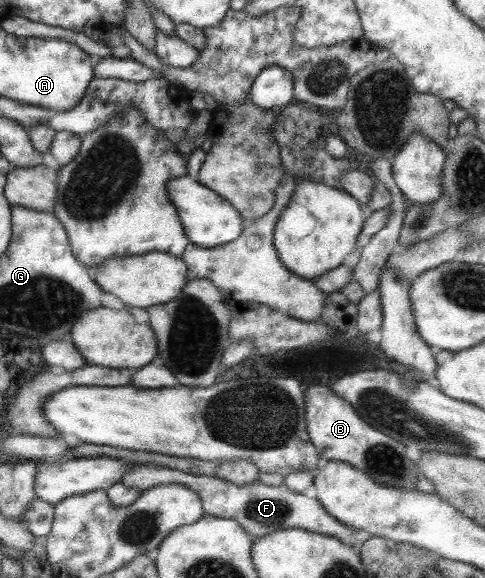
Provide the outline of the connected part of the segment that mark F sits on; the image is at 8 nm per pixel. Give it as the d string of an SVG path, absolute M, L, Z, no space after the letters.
M151 463L130 466L130 470L121 482L127 488L138 488L141 492L160 484L177 483L185 485L200 496L205 515L236 520L253 541L267 536L271 532L279 532L281 529L289 528L305 529L307 532L334 537L339 541L351 538L356 531L333 518L320 506L320 502L316 498L307 497L304 493L295 494L284 484L281 486L265 486L257 480L247 486L237 486L213 476L197 476L175 472L171 468L163 468Z

